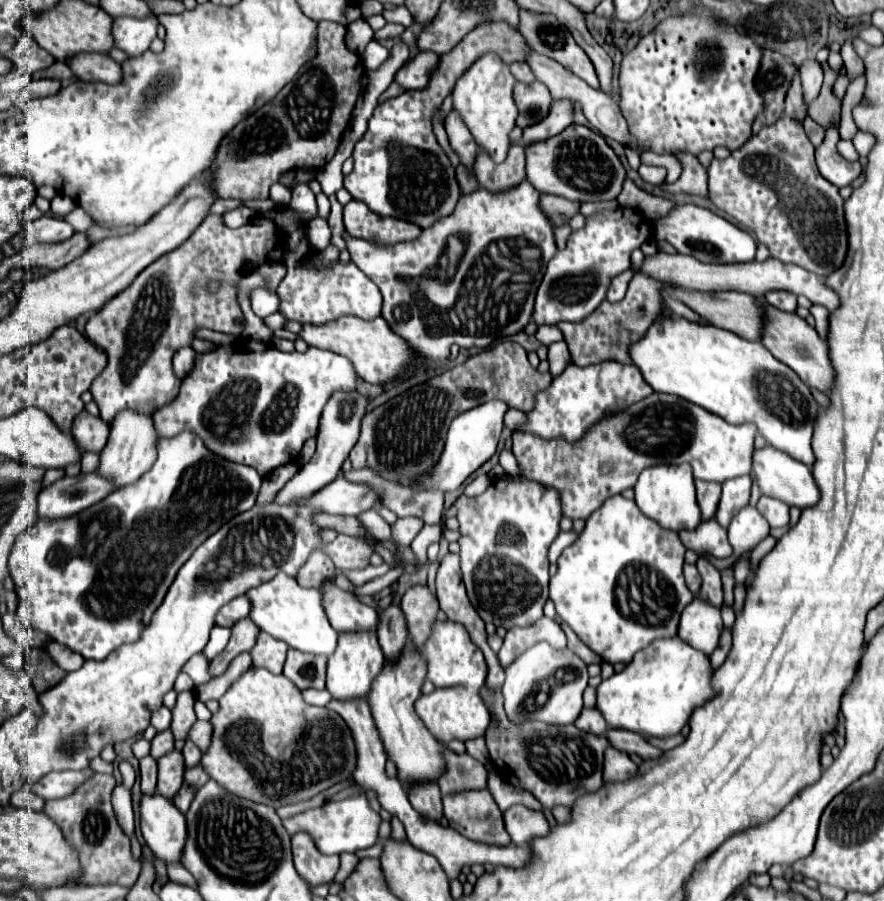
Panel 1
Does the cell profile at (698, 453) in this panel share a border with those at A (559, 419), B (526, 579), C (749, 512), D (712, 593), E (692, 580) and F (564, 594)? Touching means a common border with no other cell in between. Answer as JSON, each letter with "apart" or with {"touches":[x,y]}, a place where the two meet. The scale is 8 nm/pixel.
{"A":{"touches":[587,429]},"B":{"touches":[548,487]},"C":"apart","D":"apart","E":"apart","F":{"touches":[602,504]}}

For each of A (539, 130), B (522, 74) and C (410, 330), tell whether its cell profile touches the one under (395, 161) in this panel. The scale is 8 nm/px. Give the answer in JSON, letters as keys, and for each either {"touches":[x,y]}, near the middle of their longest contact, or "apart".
{"A":"apart","B":{"touches":[515,60]},"C":{"touches":[444,215]}}

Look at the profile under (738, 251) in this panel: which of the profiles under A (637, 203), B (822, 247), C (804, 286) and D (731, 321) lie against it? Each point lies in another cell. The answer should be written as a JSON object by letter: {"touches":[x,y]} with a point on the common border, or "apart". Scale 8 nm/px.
{"A":{"touches":[666,214]},"B":{"touches":[737,224]},"C":{"touches":[713,263]},"D":"apart"}

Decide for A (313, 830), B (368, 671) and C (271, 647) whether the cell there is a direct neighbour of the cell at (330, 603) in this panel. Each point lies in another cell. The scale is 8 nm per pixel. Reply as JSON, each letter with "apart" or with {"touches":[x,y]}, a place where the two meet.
{"A":"apart","B":{"touches":[357,631]},"C":"apart"}

